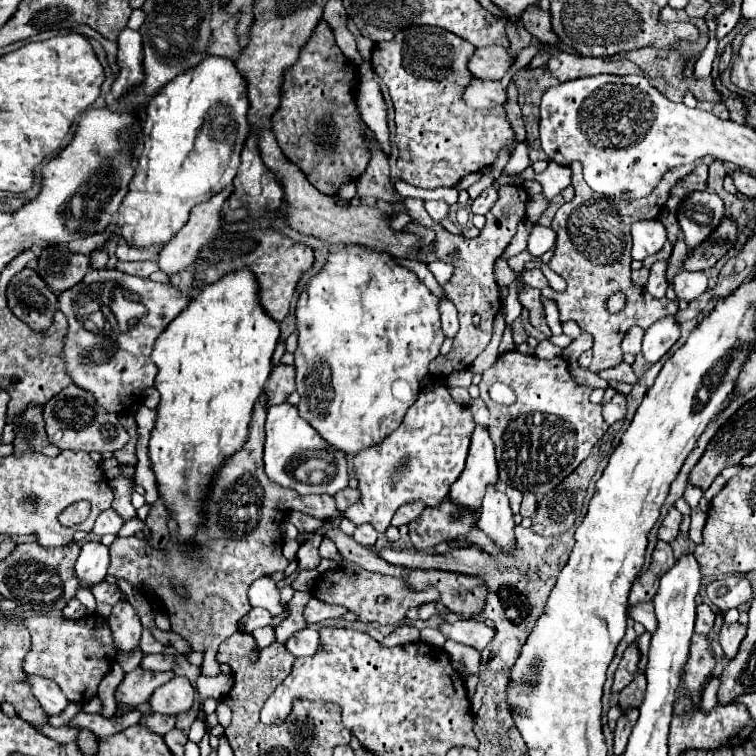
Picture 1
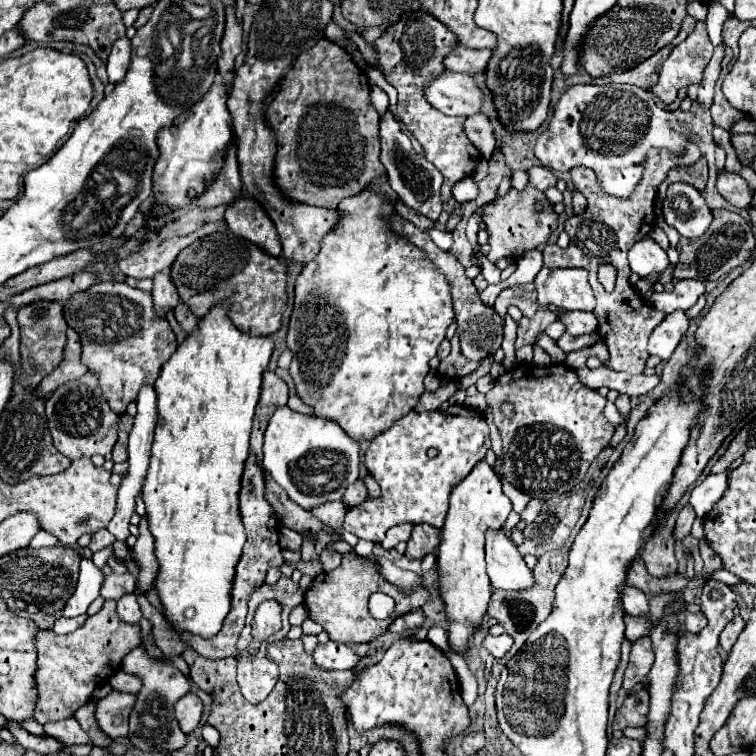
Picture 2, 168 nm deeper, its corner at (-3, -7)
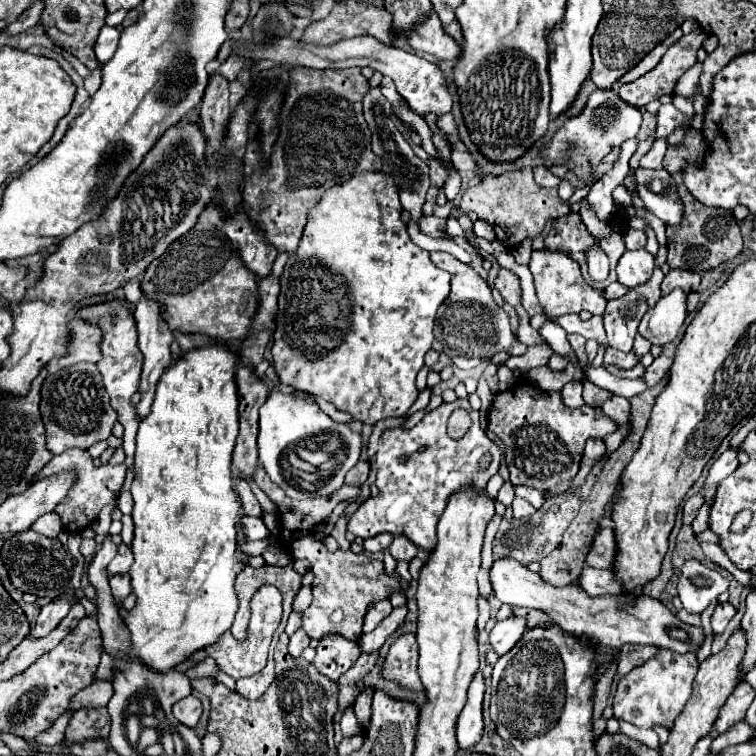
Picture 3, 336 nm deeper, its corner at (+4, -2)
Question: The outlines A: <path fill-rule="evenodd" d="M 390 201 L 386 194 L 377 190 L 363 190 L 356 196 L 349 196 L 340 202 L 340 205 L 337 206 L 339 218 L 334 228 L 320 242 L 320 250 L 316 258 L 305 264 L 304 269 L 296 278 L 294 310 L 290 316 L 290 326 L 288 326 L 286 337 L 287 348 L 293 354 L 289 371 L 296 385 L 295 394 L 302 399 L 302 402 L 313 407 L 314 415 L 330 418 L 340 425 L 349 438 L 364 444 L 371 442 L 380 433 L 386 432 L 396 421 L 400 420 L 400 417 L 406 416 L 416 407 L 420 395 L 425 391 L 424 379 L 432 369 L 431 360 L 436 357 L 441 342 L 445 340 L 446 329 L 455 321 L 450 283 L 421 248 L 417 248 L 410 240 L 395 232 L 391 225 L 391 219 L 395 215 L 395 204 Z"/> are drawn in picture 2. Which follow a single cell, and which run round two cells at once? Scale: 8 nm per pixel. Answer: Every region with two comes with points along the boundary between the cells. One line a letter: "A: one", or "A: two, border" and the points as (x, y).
A: one

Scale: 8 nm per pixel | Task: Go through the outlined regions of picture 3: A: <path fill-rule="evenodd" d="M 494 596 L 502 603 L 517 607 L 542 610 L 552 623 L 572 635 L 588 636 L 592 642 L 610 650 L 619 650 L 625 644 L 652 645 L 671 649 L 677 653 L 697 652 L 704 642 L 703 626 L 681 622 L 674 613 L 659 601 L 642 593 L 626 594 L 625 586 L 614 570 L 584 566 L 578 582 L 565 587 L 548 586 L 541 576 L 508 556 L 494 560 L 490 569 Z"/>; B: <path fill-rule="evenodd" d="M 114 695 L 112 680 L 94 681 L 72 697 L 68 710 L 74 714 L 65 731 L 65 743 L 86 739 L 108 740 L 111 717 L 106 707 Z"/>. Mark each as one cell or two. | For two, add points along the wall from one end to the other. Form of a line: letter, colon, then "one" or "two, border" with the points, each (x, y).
A: two, border (577, 583), (591, 596), (624, 593)
B: two, border (105, 706), (82, 706), (74, 712)

